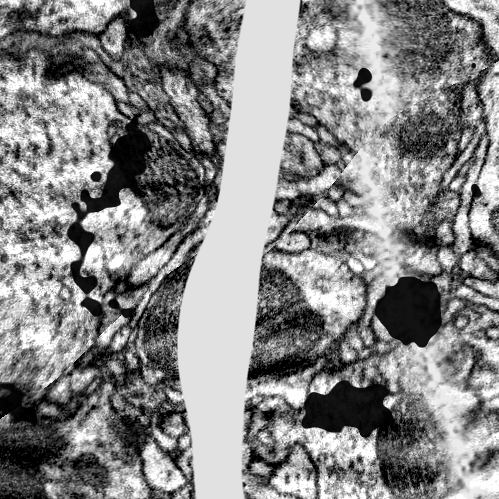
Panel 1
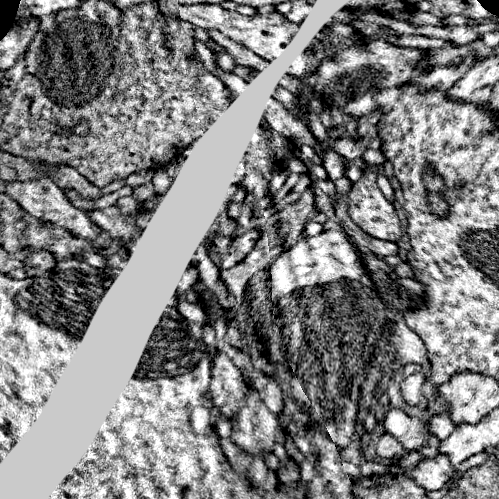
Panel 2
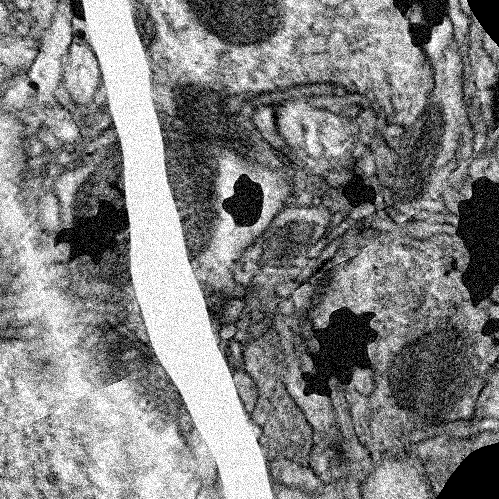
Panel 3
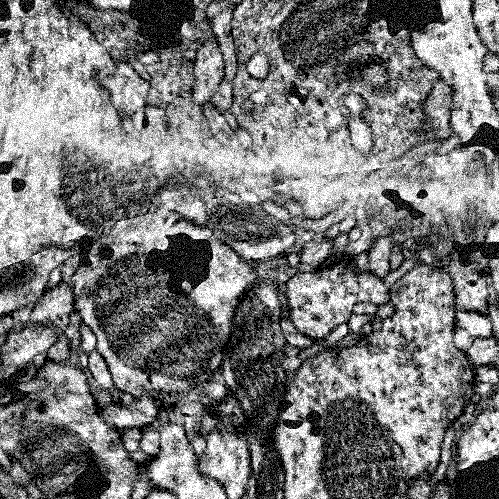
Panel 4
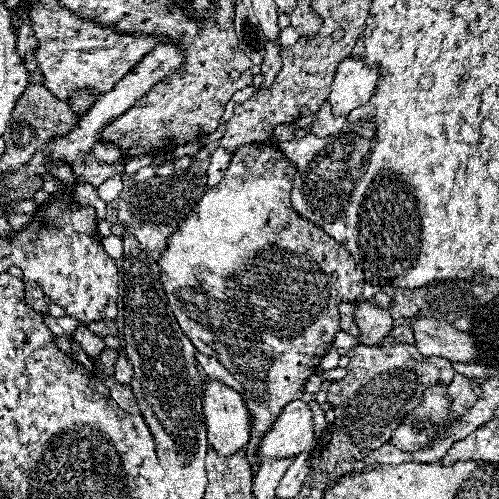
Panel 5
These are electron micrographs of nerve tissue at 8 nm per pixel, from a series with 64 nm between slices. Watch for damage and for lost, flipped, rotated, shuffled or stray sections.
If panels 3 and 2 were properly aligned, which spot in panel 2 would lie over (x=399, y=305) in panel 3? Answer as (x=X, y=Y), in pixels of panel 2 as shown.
(x=132, y=102)

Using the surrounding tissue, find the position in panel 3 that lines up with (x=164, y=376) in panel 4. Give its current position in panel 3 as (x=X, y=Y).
(x=96, y=166)

